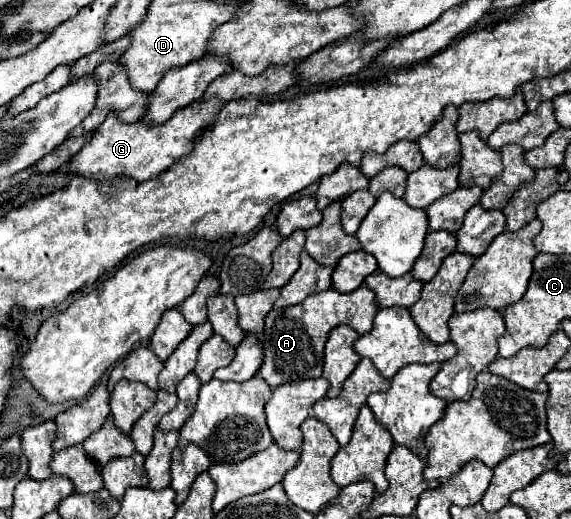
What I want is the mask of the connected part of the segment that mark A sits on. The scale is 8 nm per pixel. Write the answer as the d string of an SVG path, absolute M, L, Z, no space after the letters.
M358 287L352 293L338 293L336 289L326 289L318 295L306 297L302 303L274 309L266 317L264 325L264 363L258 369L258 375L274 389L284 385L286 381L300 381L300 379L316 379L322 377L322 357L324 357L324 343L328 331L338 325L348 325L360 335L372 329L374 315L378 313L378 305L374 301L374 293L368 287Z

